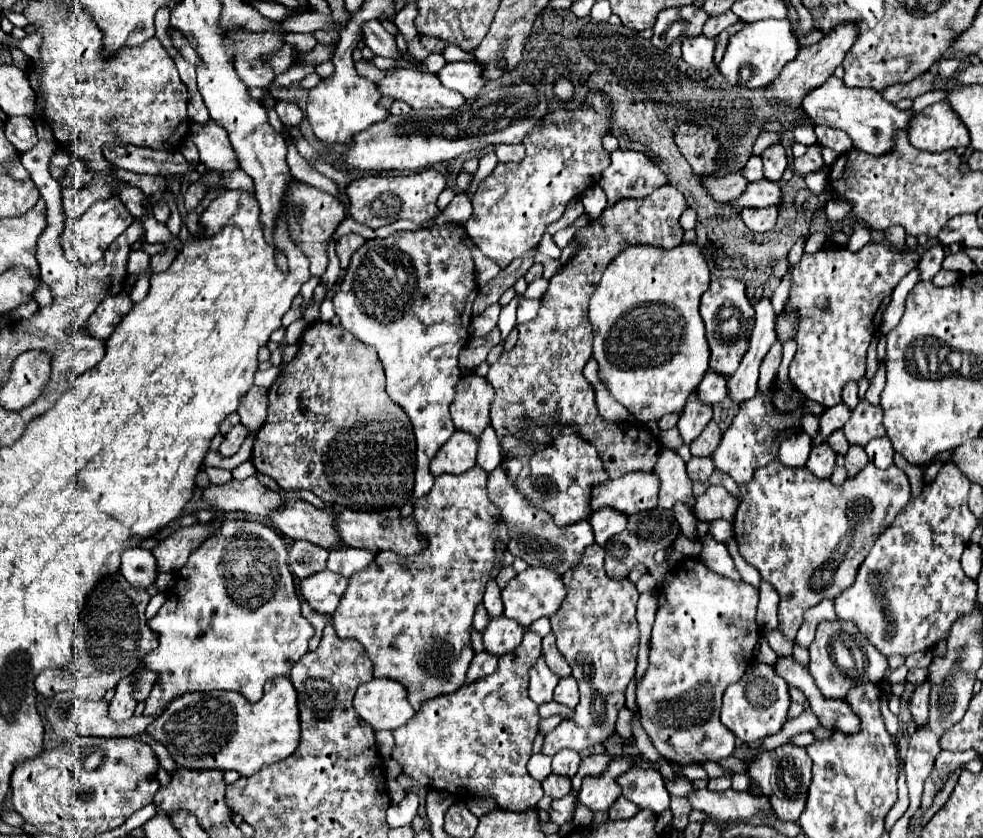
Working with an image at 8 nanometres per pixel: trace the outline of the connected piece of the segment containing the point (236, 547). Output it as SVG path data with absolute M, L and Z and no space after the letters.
M228 519L222 531L190 555L174 584L174 595L168 595L166 603L150 619L152 631L160 633L160 645L144 657L144 665L158 673L158 681L146 699L144 715L160 715L172 699L190 691L238 691L256 703L262 697L264 683L272 677L288 675L292 665L308 651L314 627L300 613L300 599L288 567L286 541L272 527L258 521L240 525L236 519Z

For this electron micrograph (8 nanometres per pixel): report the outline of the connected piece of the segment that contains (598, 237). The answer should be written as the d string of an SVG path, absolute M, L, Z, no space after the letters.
M664 185L644 199L624 199L614 207L608 207L600 219L588 227L580 227L574 237L580 241L580 249L572 261L568 261L560 273L550 279L550 287L542 297L540 313L528 325L518 325L518 343L510 353L502 353L496 363L490 365L486 379L496 389L492 403L492 425L498 439L506 433L518 435L520 419L532 419L538 423L574 423L580 435L590 441L608 469L610 479L624 477L630 471L652 471L658 451L662 449L658 437L654 437L642 425L610 423L598 417L592 385L582 375L584 365L592 357L592 323L588 321L588 301L600 283L608 261L616 257L624 247L636 243L650 243L660 247L676 247L682 243L684 229L680 215L688 207L684 195Z

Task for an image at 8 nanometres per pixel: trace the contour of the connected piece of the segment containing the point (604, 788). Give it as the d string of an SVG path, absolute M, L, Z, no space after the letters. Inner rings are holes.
M624 755L624 757L618 757L614 763L610 763L610 767L600 777L586 777L578 793L578 801L594 813L606 811L608 807L612 807L612 803L622 795L620 785L616 783L616 777L632 769L634 761L636 761L634 755L628 755L628 757Z

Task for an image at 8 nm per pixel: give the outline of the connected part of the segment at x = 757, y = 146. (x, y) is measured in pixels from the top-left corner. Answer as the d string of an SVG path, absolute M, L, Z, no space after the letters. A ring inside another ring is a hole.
M762 131L762 133L758 135L758 139L756 139L756 143L754 143L752 153L754 153L754 155L760 155L768 145L778 143L780 137L782 137L782 133L768 133L768 131Z

